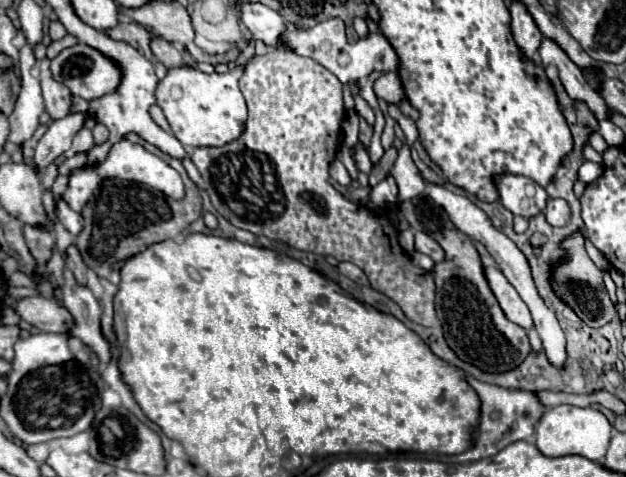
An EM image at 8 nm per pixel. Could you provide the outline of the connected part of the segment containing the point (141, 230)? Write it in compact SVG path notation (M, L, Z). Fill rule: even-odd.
M127 134L123 138L139 142L151 154L159 156L163 162L173 166L183 178L185 196L181 200L173 200L173 198L167 198L165 194L161 194L153 188L147 188L147 186L139 186L135 190L135 194L131 196L131 186L127 186L125 180L105 178L101 182L101 186L95 190L93 198L89 198L87 206L81 212L85 224L83 224L83 230L81 230L81 234L77 236L77 242L75 242L83 260L85 260L85 264L99 278L107 278L113 272L119 272L119 268L123 266L123 262L127 258L145 250L149 244L155 244L155 242L161 242L161 240L167 240L167 238L175 238L177 234L181 234L183 228L187 228L191 222L195 222L201 216L199 188L189 180L183 164L179 160L163 154L159 148L147 144L137 134ZM131 206L133 206L133 214L131 214Z

